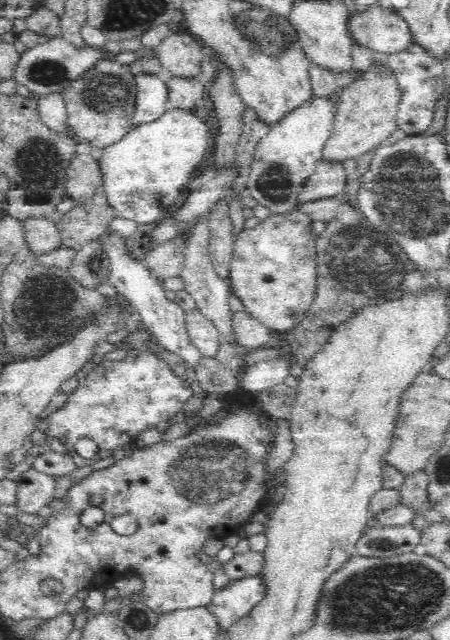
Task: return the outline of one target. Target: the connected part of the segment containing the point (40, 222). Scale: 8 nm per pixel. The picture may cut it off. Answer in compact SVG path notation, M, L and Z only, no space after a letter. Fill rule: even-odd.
M31 218L24 222L26 243L38 255L50 255L63 247L59 230L54 222L46 219Z

